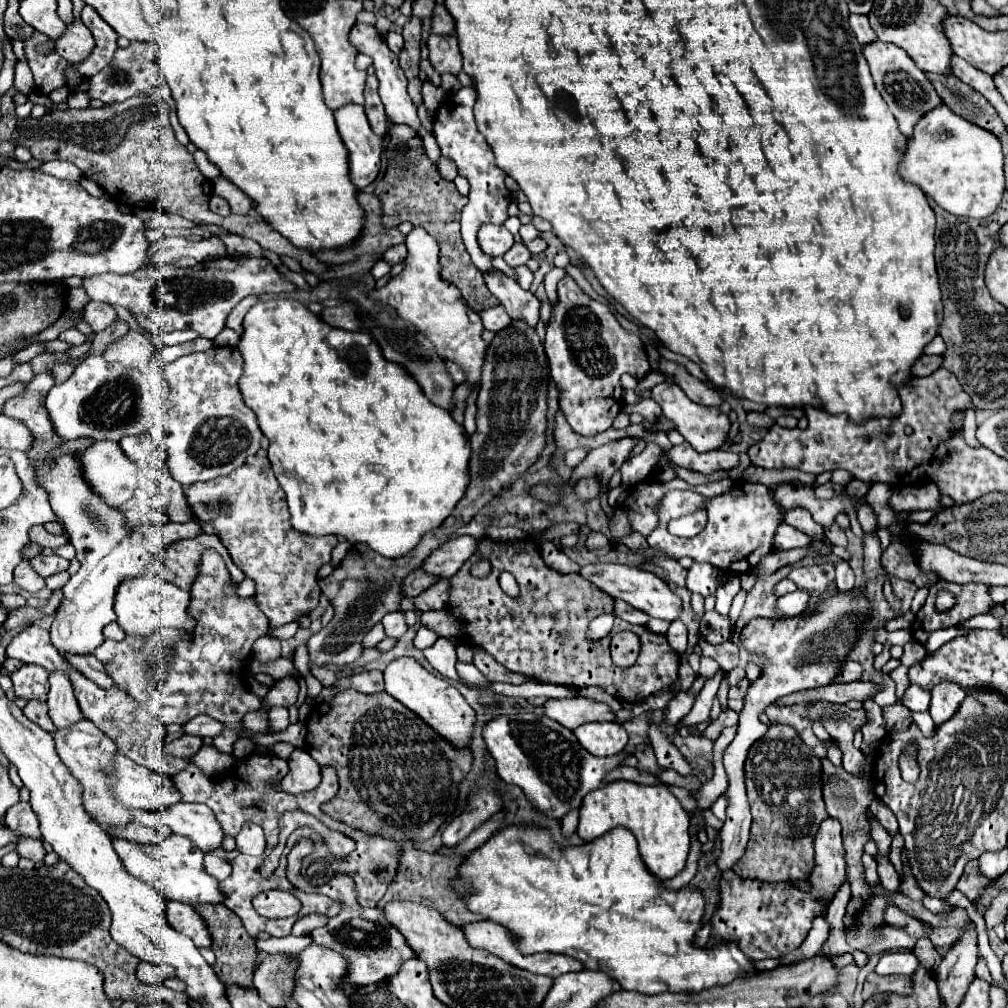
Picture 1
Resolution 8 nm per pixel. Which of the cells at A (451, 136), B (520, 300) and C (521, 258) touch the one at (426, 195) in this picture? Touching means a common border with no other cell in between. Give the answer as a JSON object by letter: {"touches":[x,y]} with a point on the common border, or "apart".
{"A":{"touches":[462,239]},"B":{"touches":[488,288]},"C":"apart"}

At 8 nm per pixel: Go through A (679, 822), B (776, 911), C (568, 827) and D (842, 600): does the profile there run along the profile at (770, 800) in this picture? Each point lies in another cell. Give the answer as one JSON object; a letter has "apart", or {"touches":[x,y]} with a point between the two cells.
{"A":"apart","B":{"touches":[759,880]},"C":"apart","D":{"touches":[747,796]}}

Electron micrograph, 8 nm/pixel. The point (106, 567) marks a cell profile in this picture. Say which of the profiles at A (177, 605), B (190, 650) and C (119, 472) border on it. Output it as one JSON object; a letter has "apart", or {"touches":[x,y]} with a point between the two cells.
{"A":{"touches":[117,590]},"B":{"touches":[97,646]},"C":{"touches":[92,487]}}

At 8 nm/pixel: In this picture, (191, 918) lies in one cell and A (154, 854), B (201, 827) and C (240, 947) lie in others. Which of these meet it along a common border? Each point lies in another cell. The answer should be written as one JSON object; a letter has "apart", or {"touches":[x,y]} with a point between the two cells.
{"A":{"touches":[183,903]},"B":"apart","C":{"touches":[206,926]}}

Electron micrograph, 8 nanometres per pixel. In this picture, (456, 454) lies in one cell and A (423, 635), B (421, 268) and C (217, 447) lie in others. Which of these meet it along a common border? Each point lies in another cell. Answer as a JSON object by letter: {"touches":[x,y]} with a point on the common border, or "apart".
{"A":"apart","B":{"touches":[454,419]},"C":{"touches":[242,395]}}

